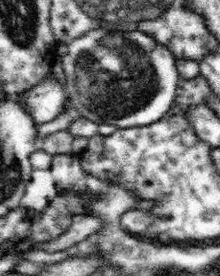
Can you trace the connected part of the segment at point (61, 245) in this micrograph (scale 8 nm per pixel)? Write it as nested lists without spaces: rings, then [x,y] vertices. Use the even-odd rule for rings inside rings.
[[[86,218],[82,222],[74,222],[73,225],[66,230],[66,233],[60,234],[58,238],[54,238],[54,241],[46,242],[46,245],[33,246],[34,250],[40,250],[44,252],[60,252],[67,250],[70,246],[82,240],[86,240],[88,236],[92,236],[92,232],[96,233],[100,228],[104,228],[104,219]],[[52,244],[52,246],[50,246]]]

